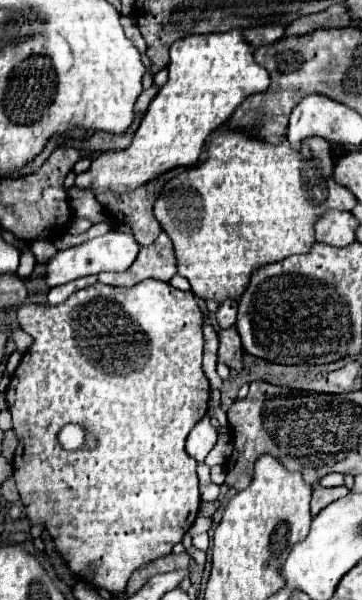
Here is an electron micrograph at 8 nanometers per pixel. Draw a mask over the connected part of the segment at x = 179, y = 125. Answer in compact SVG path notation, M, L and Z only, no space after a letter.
M242 30L178 40L170 48L168 72L168 82L150 102L130 148L100 154L88 172L76 176L78 188L92 190L94 194L108 190L130 192L176 166L196 164L208 134L222 126L246 96L264 92L270 86L270 76L254 62L252 48L244 42Z

